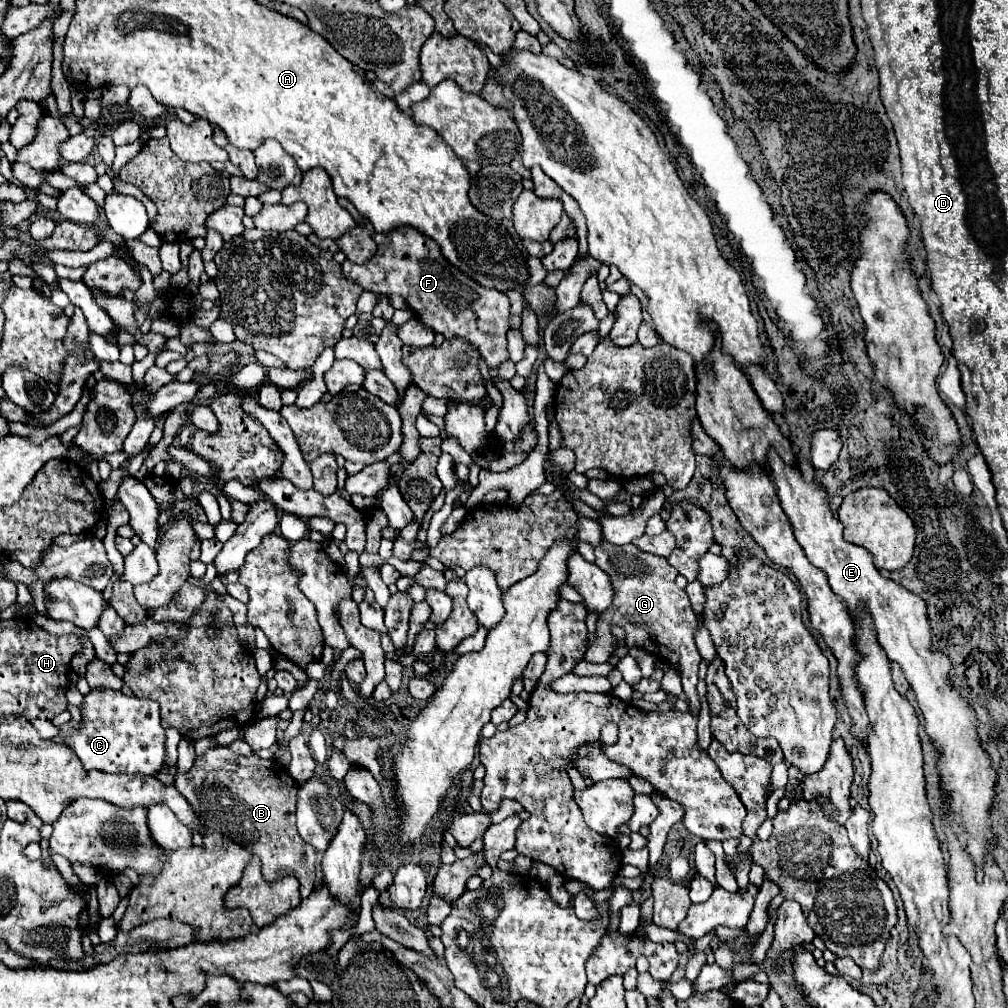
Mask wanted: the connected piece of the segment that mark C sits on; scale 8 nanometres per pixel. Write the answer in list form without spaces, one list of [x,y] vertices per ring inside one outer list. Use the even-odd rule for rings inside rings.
[[[91,691],[85,697],[83,703],[83,727],[79,733],[71,735],[65,745],[69,745],[75,755],[81,759],[83,767],[99,769],[107,773],[143,773],[143,775],[155,775],[165,765],[165,729],[161,727],[159,719],[159,705],[155,701],[139,699],[139,697],[127,697],[123,693],[115,691]]]

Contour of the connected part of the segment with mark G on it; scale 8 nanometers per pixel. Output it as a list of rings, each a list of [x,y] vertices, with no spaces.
[[[601,541],[601,545],[595,549],[595,565],[603,569],[613,587],[613,605],[601,613],[601,619],[597,621],[597,635],[595,641],[589,645],[585,661],[589,663],[601,663],[603,649],[607,649],[607,631],[609,623],[621,625],[627,631],[627,645],[639,645],[641,649],[647,649],[649,653],[655,653],[659,659],[667,661],[671,667],[675,667],[681,673],[683,691],[689,698],[689,710],[698,714],[700,701],[697,694],[697,667],[701,661],[701,655],[693,641],[693,631],[699,625],[699,619],[695,617],[689,597],[683,589],[675,585],[675,569],[667,563],[665,557],[651,557],[651,553],[643,553],[639,549],[633,549],[633,543],[617,547],[607,541]]]

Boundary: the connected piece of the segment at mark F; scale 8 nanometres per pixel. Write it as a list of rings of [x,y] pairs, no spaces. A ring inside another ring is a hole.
[[[399,227],[391,233],[373,233],[377,253],[371,261],[355,265],[345,261],[341,265],[343,275],[367,291],[381,295],[401,295],[413,309],[419,321],[441,333],[445,339],[463,337],[473,343],[483,355],[489,369],[497,369],[509,359],[507,353],[507,331],[509,331],[509,299],[497,289],[483,289],[475,285],[465,273],[459,273],[439,253],[439,245],[429,237],[413,231],[411,227]]]

